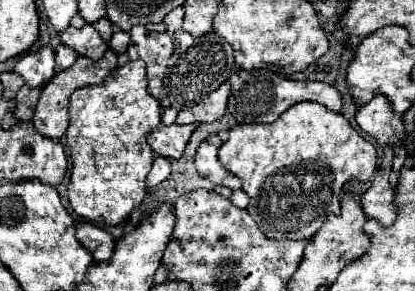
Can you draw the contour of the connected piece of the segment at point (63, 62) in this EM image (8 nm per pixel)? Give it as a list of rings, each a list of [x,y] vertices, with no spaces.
[[[59,44],[55,48],[55,72],[61,72],[63,68],[69,68],[77,60],[77,54],[69,50],[69,46]]]

